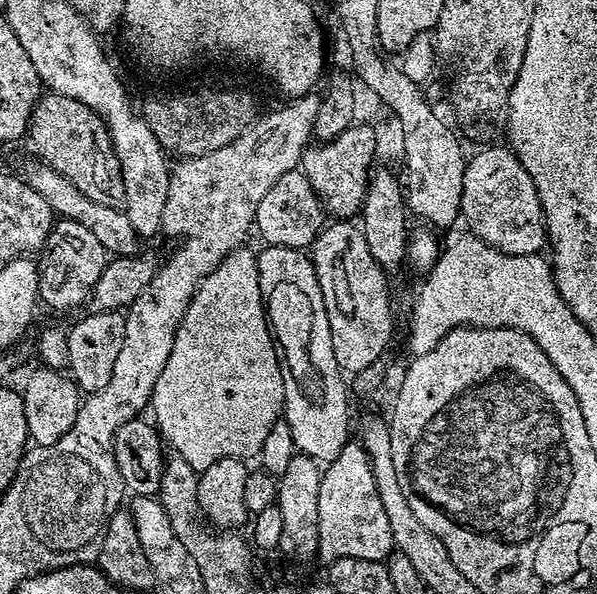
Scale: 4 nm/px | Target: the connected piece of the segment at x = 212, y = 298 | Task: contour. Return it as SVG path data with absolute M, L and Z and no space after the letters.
M249 249L232 251L201 282L177 330L171 357L167 357L167 365L163 365L163 373L159 373L159 381L155 381L151 400L155 426L162 440L198 473L215 465L215 461L248 460L248 455L256 456L260 452L267 435L282 418L284 380L283 364L265 317L256 254Z

